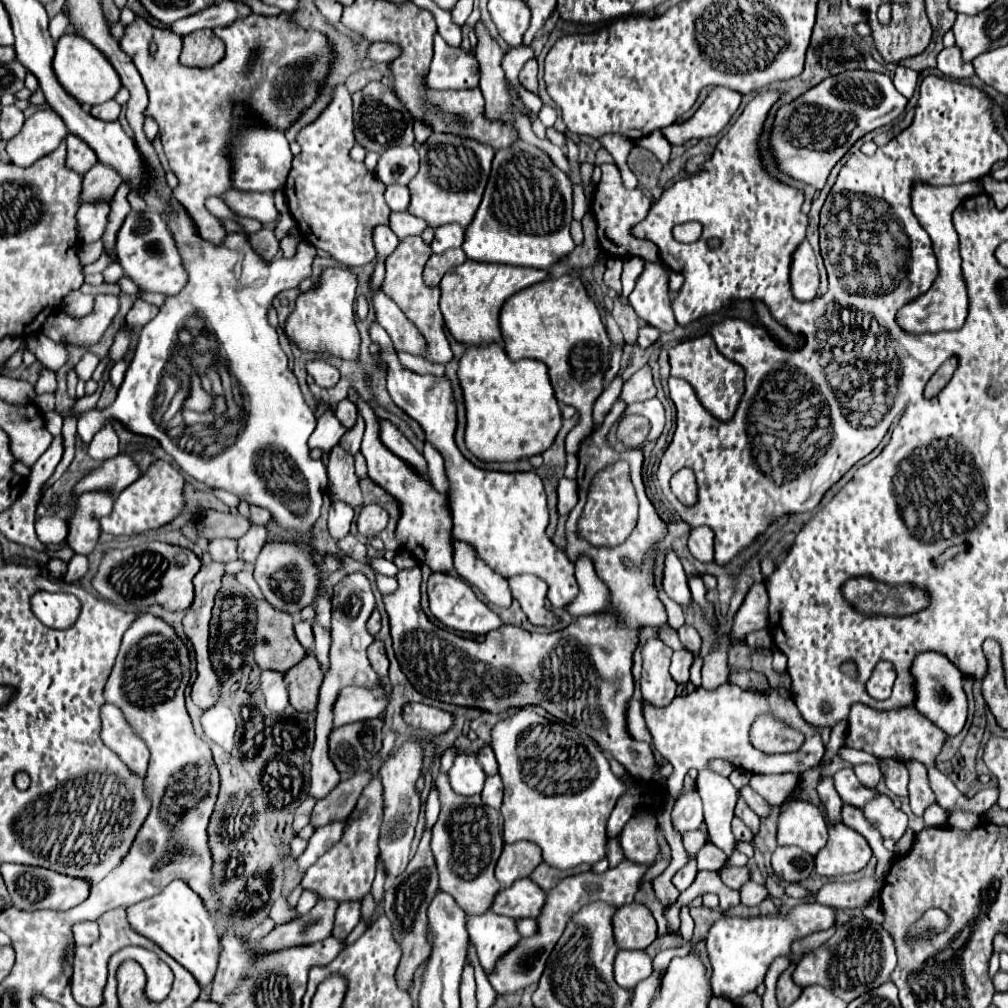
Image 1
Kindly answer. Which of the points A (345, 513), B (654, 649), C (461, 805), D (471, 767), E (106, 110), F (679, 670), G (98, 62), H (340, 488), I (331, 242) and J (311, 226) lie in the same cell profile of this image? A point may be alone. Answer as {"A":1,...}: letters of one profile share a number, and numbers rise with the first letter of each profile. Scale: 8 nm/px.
{"A":1,"B":2,"C":3,"D":4,"E":5,"F":6,"G":7,"H":8,"I":9,"J":9}

